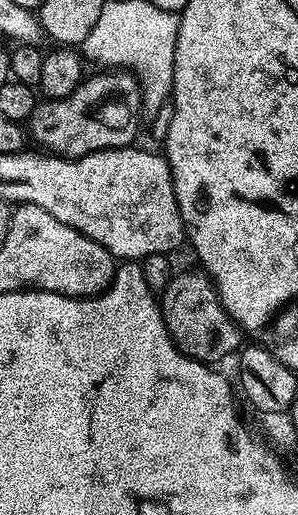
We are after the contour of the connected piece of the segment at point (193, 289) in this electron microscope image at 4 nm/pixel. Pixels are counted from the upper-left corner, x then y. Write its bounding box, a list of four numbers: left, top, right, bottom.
[159,271,243,366]

